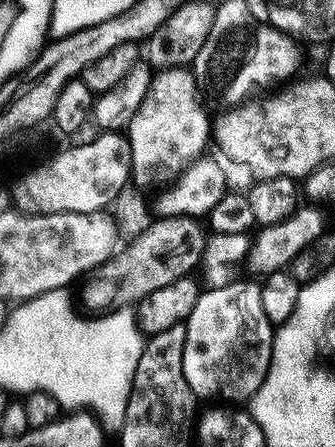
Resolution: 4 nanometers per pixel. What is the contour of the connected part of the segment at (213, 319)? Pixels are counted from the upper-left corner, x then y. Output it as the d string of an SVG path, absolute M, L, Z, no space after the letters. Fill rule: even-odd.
M236 278L219 289L200 291L193 310L184 321L186 338L182 354L182 369L189 388L198 399L223 398L225 400L222 401L235 404L241 400L250 401L268 374L275 326L269 322L265 310L262 309L260 285L254 279L244 279Z

